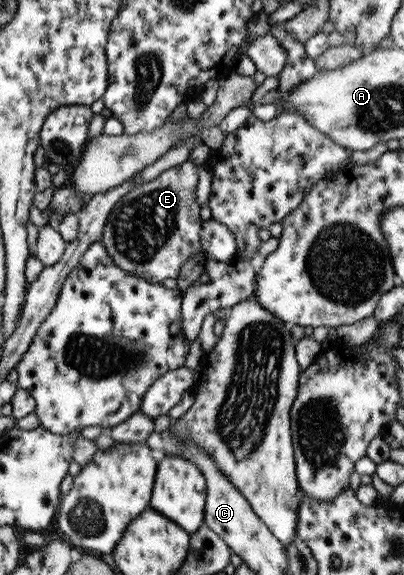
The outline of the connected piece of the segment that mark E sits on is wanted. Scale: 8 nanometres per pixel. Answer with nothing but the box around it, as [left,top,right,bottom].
[100,160,202,284]

